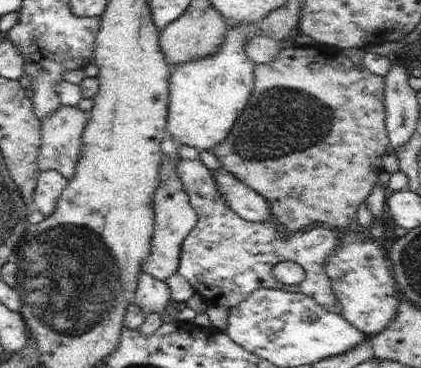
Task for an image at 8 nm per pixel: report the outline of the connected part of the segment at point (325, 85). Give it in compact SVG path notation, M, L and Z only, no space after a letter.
M318 42L307 47L283 48L270 62L255 64L253 75L254 89L247 105L238 115L228 136L211 151L217 156L224 169L231 172L240 182L247 184L267 200L280 228L284 228L285 231L294 232L308 226L308 224L314 224L314 222L327 222L330 226L340 228L344 228L348 224L352 227L356 226L358 206L370 196L372 188L379 182L378 176L380 176L381 171L384 171L383 156L389 147L389 138L385 127L385 77L370 72L364 65L359 67L354 64L350 57L339 48Z

